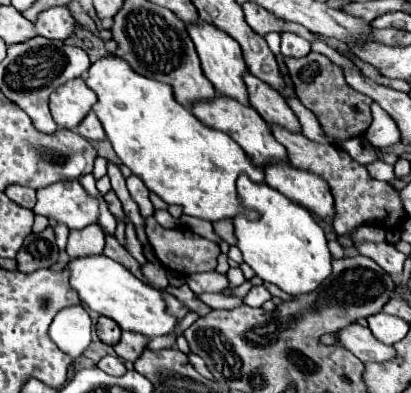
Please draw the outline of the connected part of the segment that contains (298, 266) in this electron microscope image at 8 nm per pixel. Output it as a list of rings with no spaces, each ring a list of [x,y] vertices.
[[[248,176],[238,178],[238,194],[244,206],[262,214],[262,218],[256,222],[250,222],[242,216],[232,220],[244,262],[264,282],[276,284],[290,296],[314,292],[332,274],[332,254],[328,250],[322,226],[312,218],[306,208],[288,200],[284,194],[270,188],[268,184],[250,182]]]

